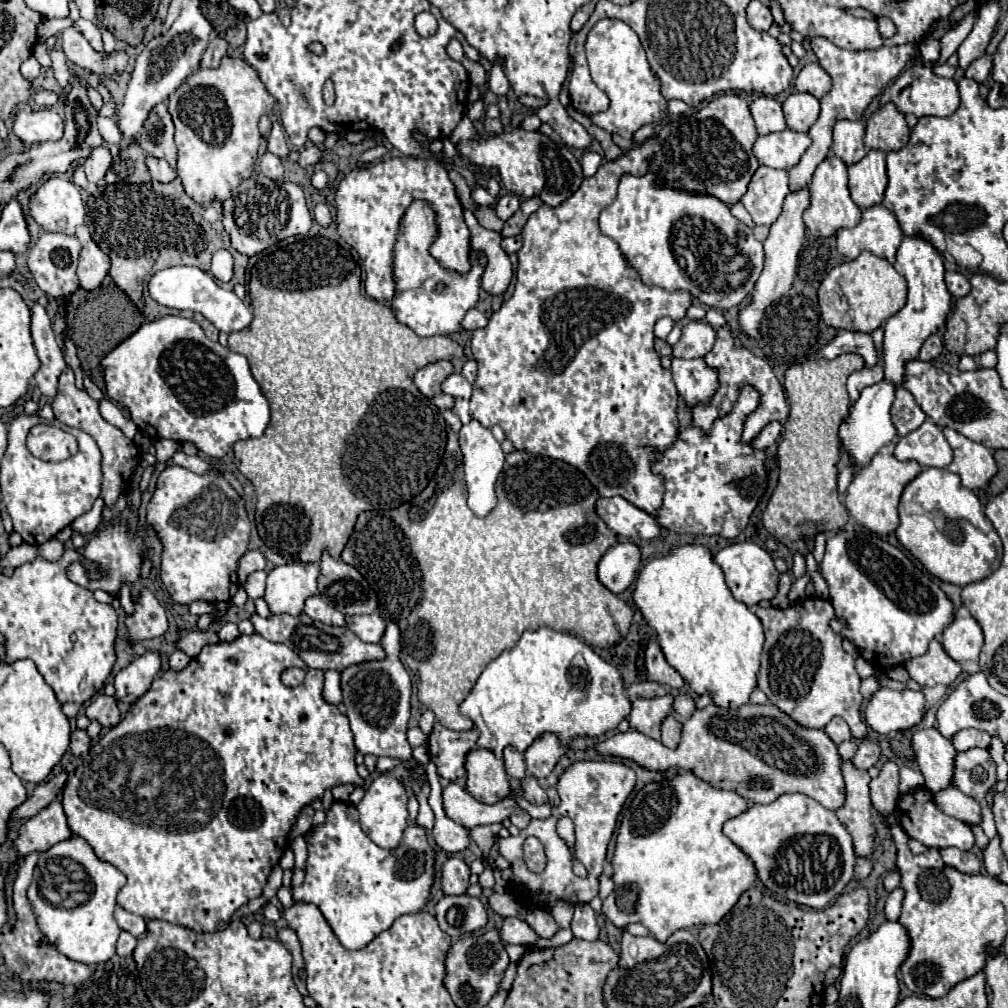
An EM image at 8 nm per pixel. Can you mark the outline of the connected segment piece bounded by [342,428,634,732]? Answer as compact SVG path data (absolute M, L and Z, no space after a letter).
M448 428L448 442L446 442L446 452L442 456L440 466L434 472L434 478L428 482L428 486L416 496L412 498L412 502L406 502L402 506L398 506L396 510L386 510L386 512L362 512L358 516L358 522L354 526L354 532L342 552L342 560L346 564L352 564L368 582L370 586L376 590L378 594L378 608L380 614L386 620L392 620L398 624L400 634L402 634L402 650L400 650L400 658L404 660L404 664L418 676L418 700L430 708L436 714L436 720L446 726L452 728L456 732L460 730L472 730L472 720L468 720L468 716L464 716L460 712L460 700L464 700L464 696L468 696L468 692L472 690L472 684L476 684L480 672L488 666L488 662L496 660L496 656L500 656L500 652L510 650L518 644L520 636L524 630L536 630L540 626L548 626L554 630L566 630L572 632L580 638L584 638L590 646L596 648L612 648L614 644L618 644L630 628L632 622L632 614L634 610L624 604L614 592L610 592L596 574L596 566L602 558L602 554L616 544L618 536L604 524L604 520L600 520L600 516L596 516L596 500L600 500L600 494L596 492L596 488L590 484L590 480L576 470L574 466L562 462L562 460L554 460L548 456L536 456L524 450L514 450L510 454L506 454L506 464L502 474L498 476L498 484L496 484L496 496L498 496L498 506L490 512L490 516L486 518L476 518L472 514L472 510L466 506L466 482L464 482L464 470L462 470L462 452L458 446L458 436Z

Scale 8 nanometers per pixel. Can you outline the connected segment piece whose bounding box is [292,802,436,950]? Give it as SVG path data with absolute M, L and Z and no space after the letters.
M334 802L330 812L326 814L326 824L320 828L312 828L306 840L308 840L306 880L300 888L292 890L292 896L296 902L316 904L344 948L348 950L364 948L380 932L388 930L398 916L416 914L426 906L430 898L432 882L434 882L436 854L434 854L434 848L428 844L426 832L422 826L408 822L400 846L396 846L394 850L384 850L376 846L372 840L368 840L368 836L362 832L358 824L358 810L352 804Z

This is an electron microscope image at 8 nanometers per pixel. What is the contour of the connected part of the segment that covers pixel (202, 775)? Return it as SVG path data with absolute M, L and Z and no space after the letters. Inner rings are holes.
M260 634L240 636L234 642L218 642L212 646L204 646L198 658L192 658L190 664L182 672L164 672L154 682L152 688L136 700L124 720L110 728L100 740L90 748L90 754L84 766L78 764L74 774L68 778L62 792L62 806L68 818L68 826L74 834L84 838L96 852L98 858L114 864L124 876L126 886L118 892L118 904L144 920L166 920L196 932L214 932L218 922L228 920L240 906L248 904L252 898L262 894L262 888L272 872L272 868L280 862L282 854L288 850L288 834L294 826L300 810L314 800L320 800L324 790L334 788L338 784L362 784L358 778L354 756L356 746L352 740L352 732L348 726L348 718L338 712L334 704L328 704L322 696L322 670L306 670L306 678L300 686L288 688L282 684L280 676L284 670L298 666L298 656L284 644L274 644L264 640Z

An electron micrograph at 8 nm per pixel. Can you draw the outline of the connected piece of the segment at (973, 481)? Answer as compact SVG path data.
M944 428L944 436L954 450L954 460L948 470L958 474L962 478L962 484L970 490L986 488L992 476L998 472L992 450L984 444L972 442L952 428Z

